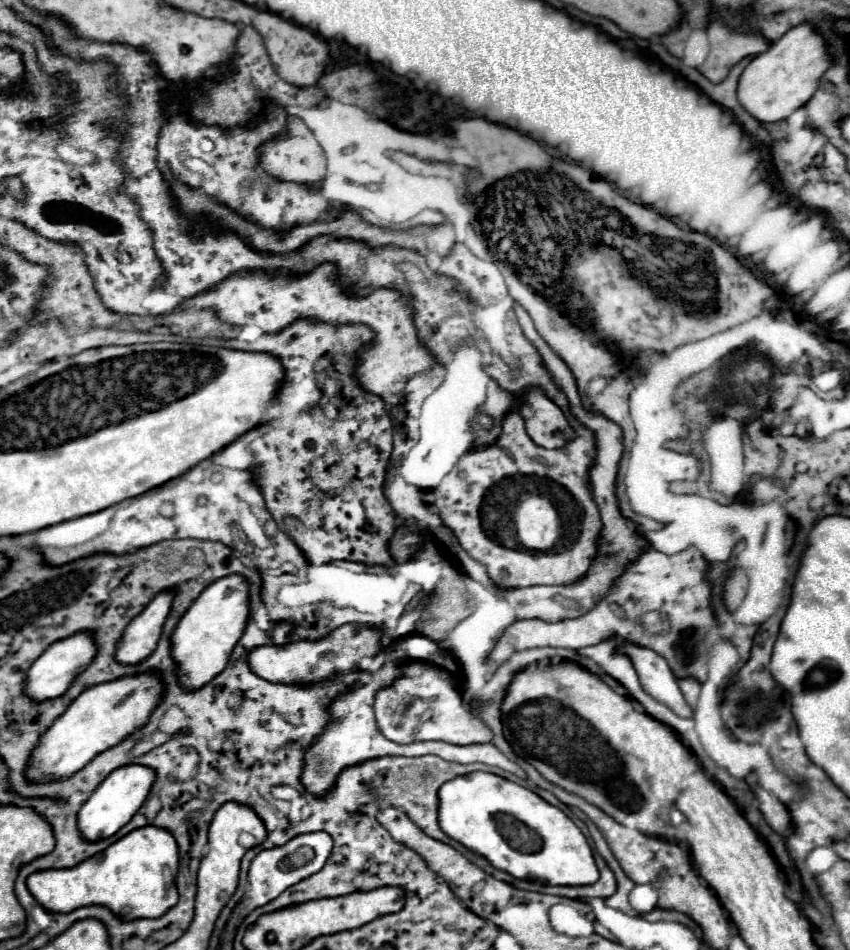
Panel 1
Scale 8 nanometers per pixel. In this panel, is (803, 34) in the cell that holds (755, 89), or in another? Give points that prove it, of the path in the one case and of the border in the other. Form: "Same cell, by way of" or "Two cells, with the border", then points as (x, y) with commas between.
Same cell, by way of (763, 77)

